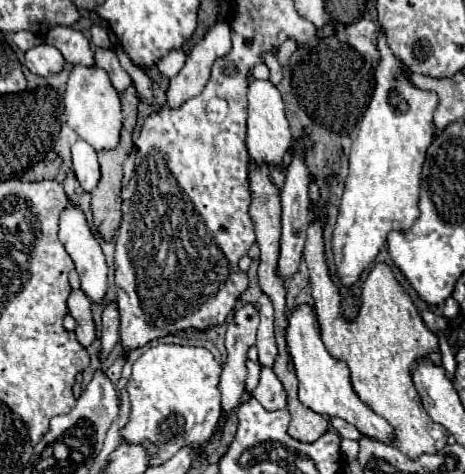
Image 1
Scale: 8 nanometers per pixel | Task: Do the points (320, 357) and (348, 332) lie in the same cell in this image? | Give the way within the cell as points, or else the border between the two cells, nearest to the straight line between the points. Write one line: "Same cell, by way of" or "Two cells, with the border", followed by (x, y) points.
Two cells, with the border (315, 309), (321, 339), (325, 342), (325, 347), (327, 347), (333, 357), (343, 359), (347, 363), (351, 383)

